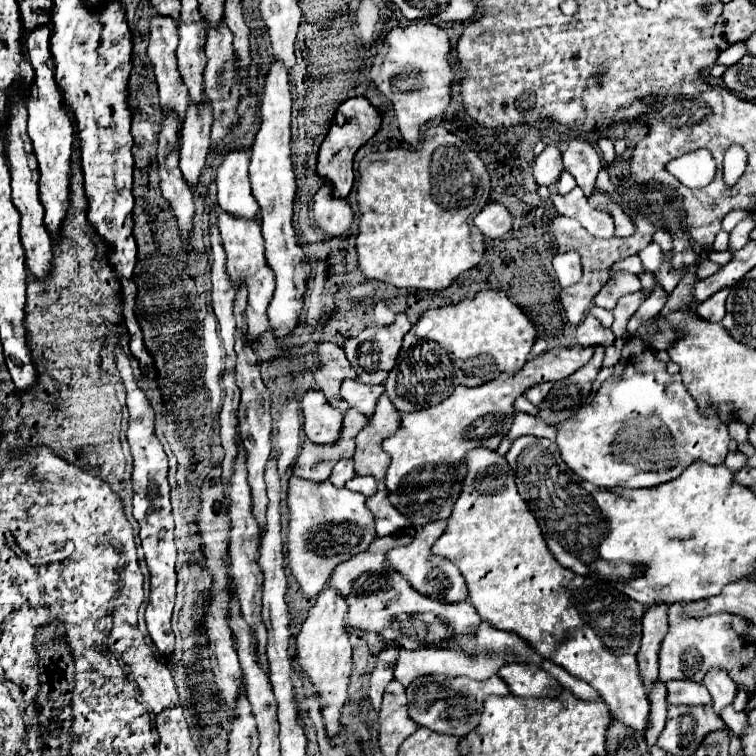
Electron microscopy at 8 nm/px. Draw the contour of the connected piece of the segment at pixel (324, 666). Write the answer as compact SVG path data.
M324 588L322 594L318 596L316 606L310 608L308 618L302 624L300 634L296 636L296 658L300 668L308 674L310 682L316 688L316 698L320 702L320 716L324 722L324 732L330 740L338 740L342 734L342 724L340 724L340 714L342 708L348 700L348 684L350 684L350 674L352 674L352 648L348 642L346 634L346 600L334 590L334 588Z

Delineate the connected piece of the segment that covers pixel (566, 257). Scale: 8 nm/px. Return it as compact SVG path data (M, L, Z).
M566 252L566 254L556 254L554 256L554 272L562 288L568 288L576 284L582 276L582 264L578 252Z

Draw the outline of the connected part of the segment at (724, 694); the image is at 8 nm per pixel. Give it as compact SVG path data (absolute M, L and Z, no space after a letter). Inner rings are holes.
M710 670L704 678L704 686L708 688L710 696L712 696L712 708L716 714L720 714L726 706L732 704L734 696L736 696L736 686L734 682L728 678L728 674L724 670Z

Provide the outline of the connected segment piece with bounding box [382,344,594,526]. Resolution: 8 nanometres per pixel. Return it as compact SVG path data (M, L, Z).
M578 344L574 348L554 348L528 360L526 366L514 374L500 374L498 378L476 388L458 386L454 394L440 404L404 414L400 428L390 438L382 440L382 450L392 458L386 472L386 488L394 508L402 516L410 518L414 526L448 518L466 476L466 468L462 464L464 456L472 448L480 446L490 450L498 448L502 436L512 424L514 398L538 382L564 380L588 364L592 354L592 348Z

